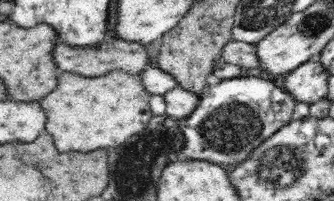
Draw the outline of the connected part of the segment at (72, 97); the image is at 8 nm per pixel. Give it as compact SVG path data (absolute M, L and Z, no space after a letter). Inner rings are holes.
M114 70L100 77L90 77L59 72L54 91L39 101L40 110L46 118L44 131L54 137L56 150L61 154L116 147L148 123L151 118L148 107L150 97L142 89L139 74Z

